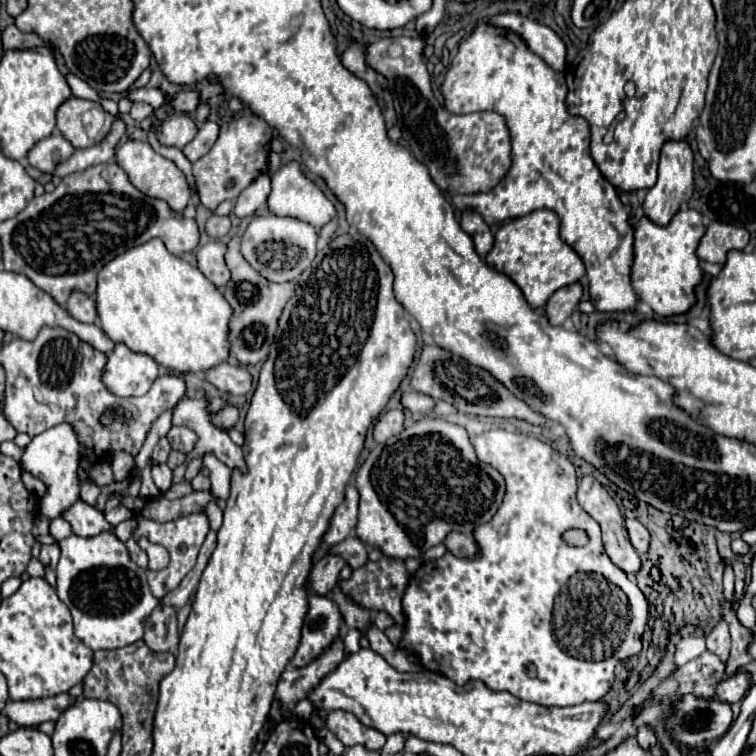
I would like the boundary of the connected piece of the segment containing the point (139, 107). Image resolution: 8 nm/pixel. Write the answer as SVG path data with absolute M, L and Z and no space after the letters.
M133 103L129 115L131 115L135 121L143 121L143 119L147 119L151 113L153 113L153 107L151 107L149 103Z

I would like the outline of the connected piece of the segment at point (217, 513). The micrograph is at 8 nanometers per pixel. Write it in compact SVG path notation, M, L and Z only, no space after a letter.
M211 501L211 503L203 509L203 513L207 515L211 529L213 529L213 531L217 531L217 529L219 529L219 525L221 525L221 521L223 521L223 511L221 511L221 509Z

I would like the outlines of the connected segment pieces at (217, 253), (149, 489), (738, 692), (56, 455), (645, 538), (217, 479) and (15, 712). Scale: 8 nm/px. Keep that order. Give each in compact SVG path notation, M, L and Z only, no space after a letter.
M211 241L197 251L197 265L201 273L215 285L223 287L229 281L229 269L225 265L225 243Z
M147 465L142 471L142 484L139 497L143 500L159 496L160 492L155 486L151 476L151 465Z
M737 671L733 677L727 677L717 685L717 697L727 703L735 703L743 699L747 689L751 687L751 675L747 671Z
M61 423L53 429L47 429L35 435L31 443L23 447L23 455L19 461L23 471L31 473L33 477L41 479L47 485L47 493L41 499L41 513L49 519L59 517L59 513L63 513L67 507L71 507L79 499L79 477L77 477L79 453L81 453L81 445L77 441L73 427L67 423Z
M627 519L627 521L625 521L625 527L627 527L627 531L629 531L629 539L631 539L633 547L635 547L639 553L647 553L649 541L651 541L649 531L647 531L637 519Z
M205 455L203 465L209 469L211 479L211 493L215 497L227 499L229 497L229 481L231 481L231 469L223 465L215 455Z
M61 693L47 699L33 701L7 701L3 715L21 727L37 727L45 721L57 721L59 715L77 699L69 693Z

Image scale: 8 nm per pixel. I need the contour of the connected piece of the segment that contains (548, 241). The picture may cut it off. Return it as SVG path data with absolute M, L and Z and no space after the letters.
M539 209L501 225L495 235L495 247L485 261L489 267L511 277L511 281L517 283L531 307L543 307L553 291L577 283L585 275L585 265L581 257L567 243L561 241L559 217L549 209Z

